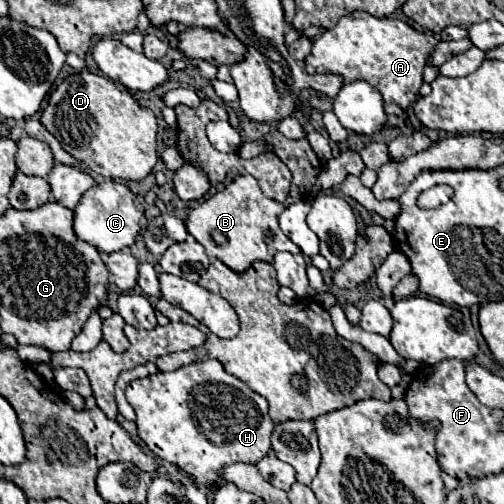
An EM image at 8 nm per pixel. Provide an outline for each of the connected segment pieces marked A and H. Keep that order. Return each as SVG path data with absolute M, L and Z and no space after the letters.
M355 11L339 19L339 23L321 37L313 41L311 55L305 59L305 71L313 73L333 73L349 81L367 81L383 95L385 103L397 103L407 109L419 97L419 87L423 83L423 67L427 55L437 47L437 39L431 31L415 31L401 19L377 19L365 11Z
M217 359L135 379L125 389L125 397L135 409L139 439L159 459L181 467L207 489L221 483L225 465L239 461L255 465L271 451L273 421L267 413L267 401L229 375Z

